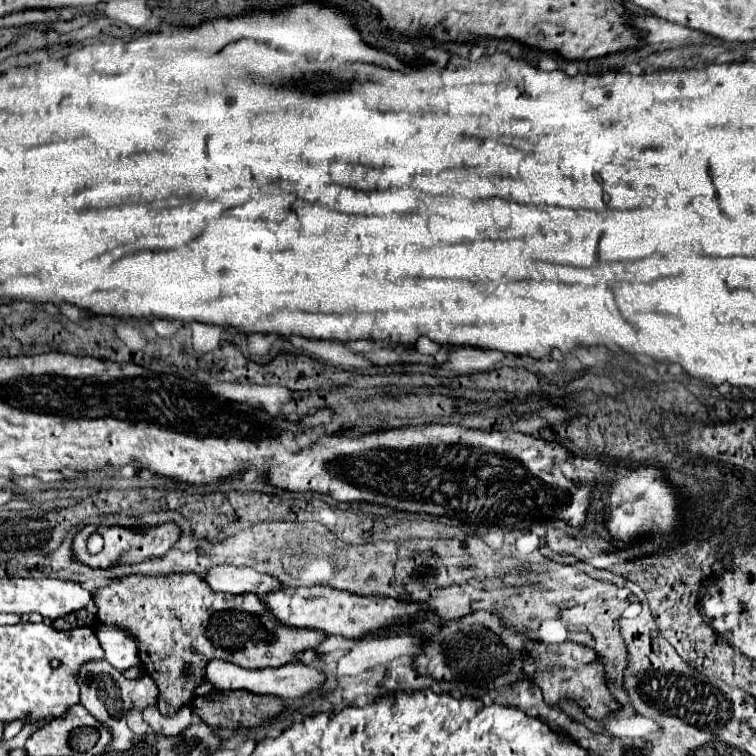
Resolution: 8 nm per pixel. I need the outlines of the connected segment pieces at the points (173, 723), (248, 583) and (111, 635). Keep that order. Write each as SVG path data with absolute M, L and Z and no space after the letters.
M148 706L142 710L142 720L156 732L156 734L164 734L164 736L176 736L180 732L184 732L192 722L196 722L198 718L190 712L188 706L182 706L174 716L162 716L158 712L158 706Z
M216 566L204 574L206 584L214 592L228 592L228 594L246 594L252 592L256 596L264 596L270 590L280 588L280 582L254 572L252 568L244 566Z
M100 624L96 628L96 636L100 640L100 646L104 650L104 658L120 672L140 664L138 646L136 640L130 638L128 632L116 626L104 626Z

